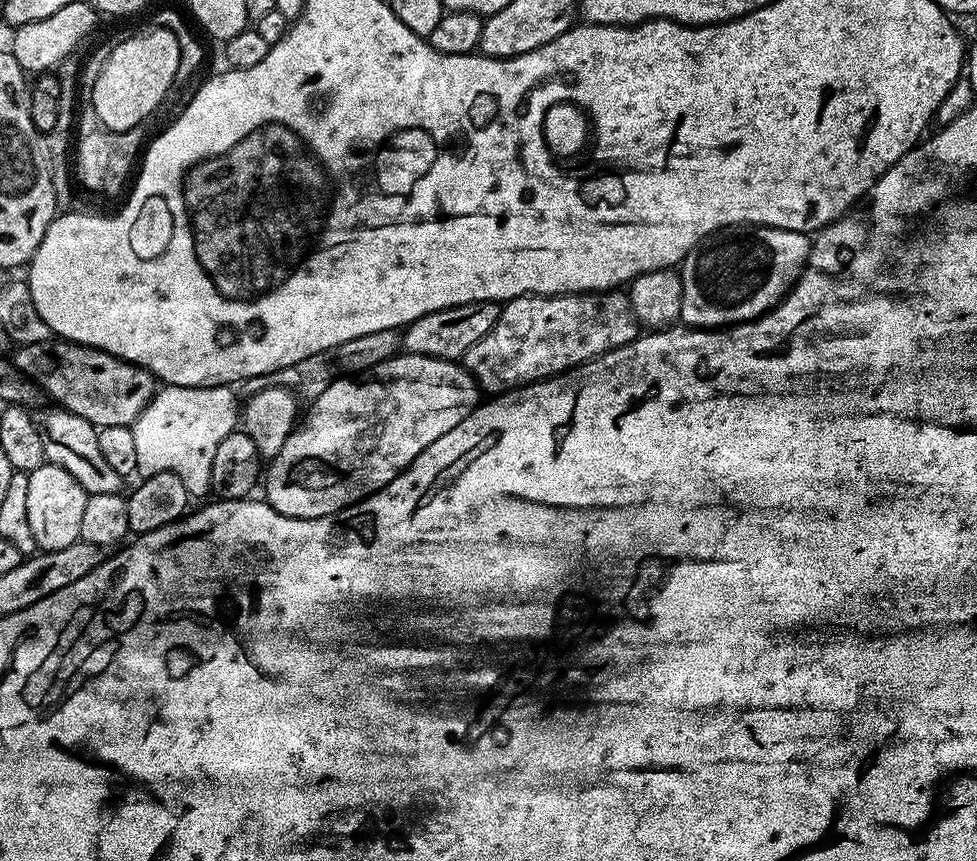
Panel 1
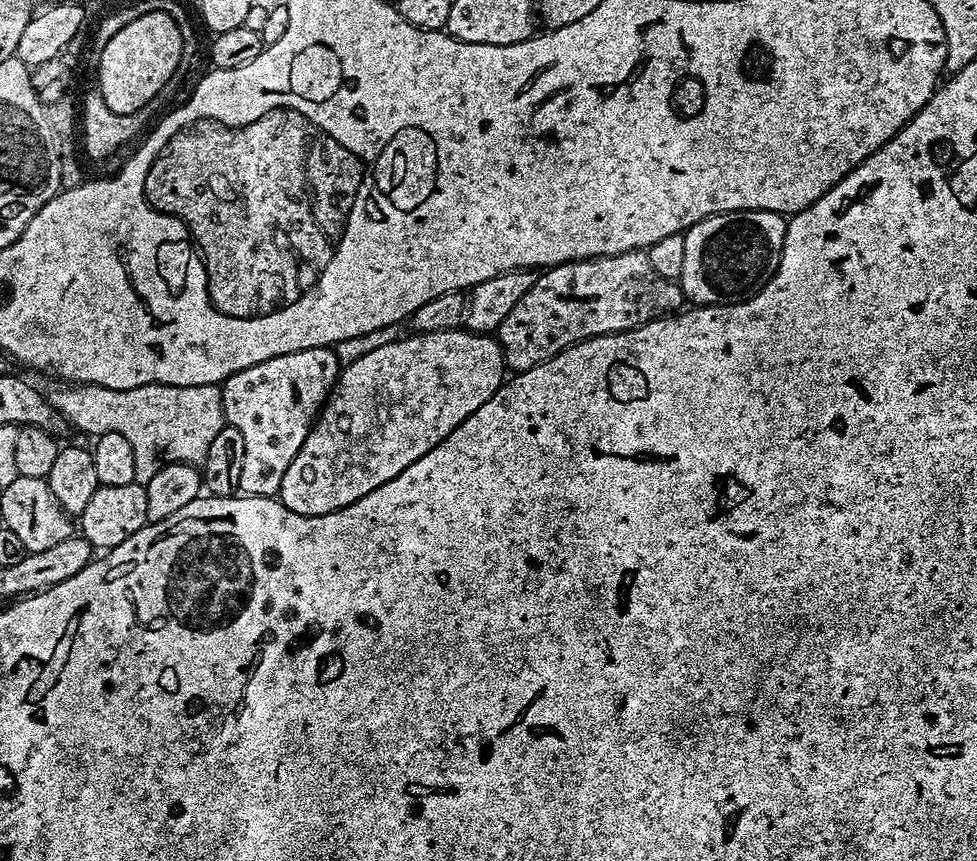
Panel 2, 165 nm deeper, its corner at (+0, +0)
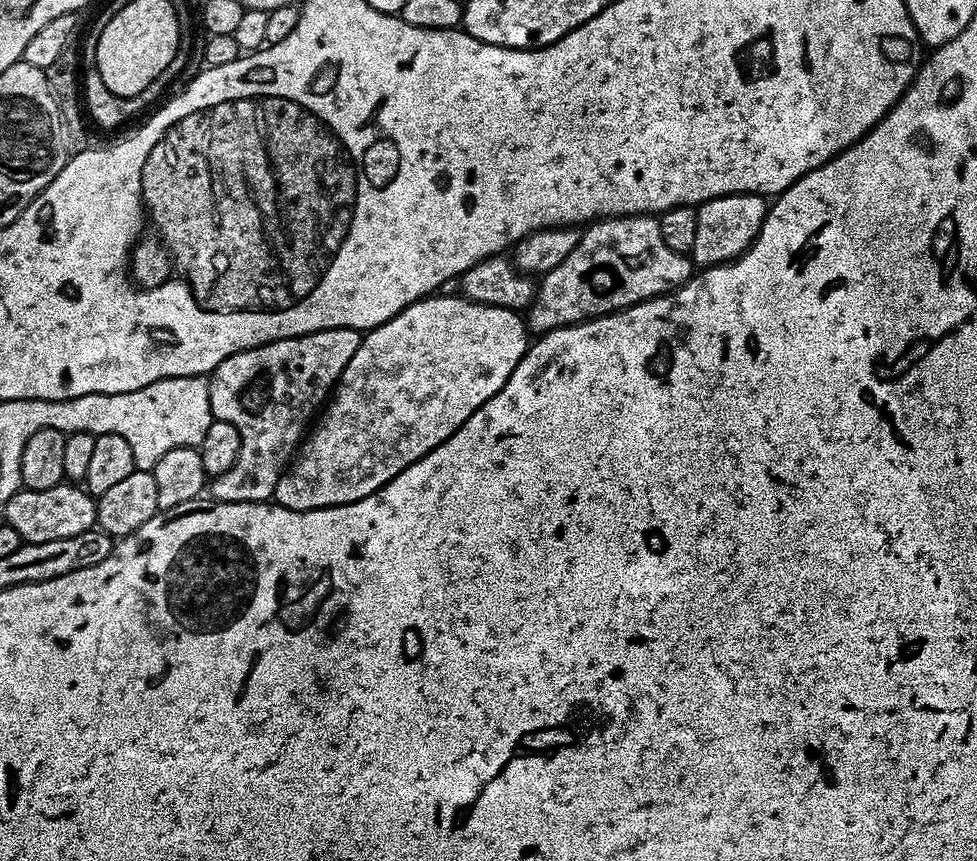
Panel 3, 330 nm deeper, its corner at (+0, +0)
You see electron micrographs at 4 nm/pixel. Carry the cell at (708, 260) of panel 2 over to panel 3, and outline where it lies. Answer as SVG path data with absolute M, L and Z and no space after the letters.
M755 192L719 196L699 205L696 208L698 230L694 234L694 246L690 253L693 265L711 266L735 260L751 246L752 239L760 233L769 207L769 201L765 197L757 196Z

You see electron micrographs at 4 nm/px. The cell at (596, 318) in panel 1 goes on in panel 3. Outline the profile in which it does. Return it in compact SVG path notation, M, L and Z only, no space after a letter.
M652 214L639 216L610 216L589 223L580 233L578 246L570 250L562 266L544 273L539 281L532 304L526 310L526 323L533 333L543 334L559 328L571 328L595 316L621 312L638 302L655 296L666 296L676 291L694 275L691 255L675 252L662 239L659 219Z

